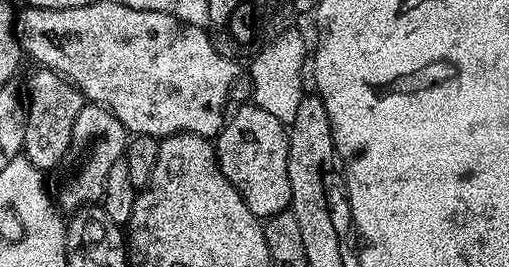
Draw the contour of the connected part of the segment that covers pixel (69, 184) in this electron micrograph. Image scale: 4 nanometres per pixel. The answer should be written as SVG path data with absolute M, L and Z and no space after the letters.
M86 104L79 116L75 116L75 128L71 128L71 144L56 175L56 205L62 211L72 212L81 209L82 206L100 203L105 197L107 172L111 172L111 164L115 164L115 160L123 157L126 145L125 125L105 106Z

